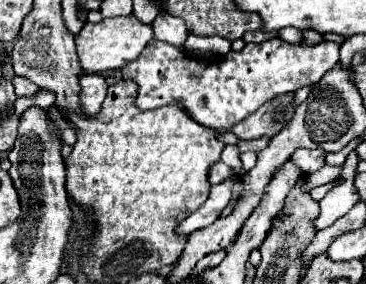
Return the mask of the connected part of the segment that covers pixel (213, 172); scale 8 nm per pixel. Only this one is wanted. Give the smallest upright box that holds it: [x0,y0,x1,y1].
[210,161,232,185]

